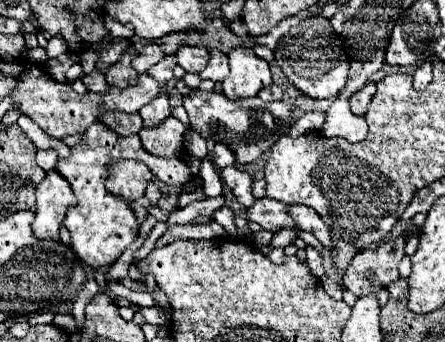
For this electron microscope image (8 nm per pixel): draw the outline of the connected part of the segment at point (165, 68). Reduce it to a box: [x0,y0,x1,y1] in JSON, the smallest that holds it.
[149,55,177,83]

